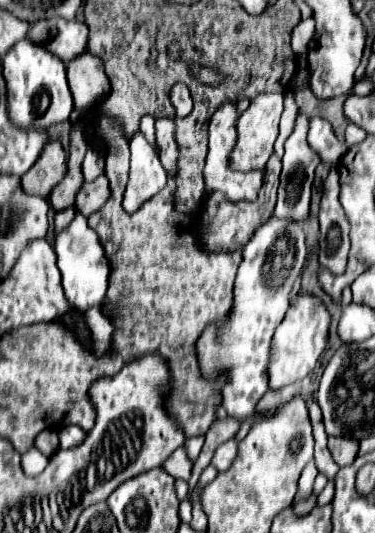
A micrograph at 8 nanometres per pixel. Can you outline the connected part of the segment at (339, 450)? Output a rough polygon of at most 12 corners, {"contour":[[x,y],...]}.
{"contour":[[328,438],[338,466],[348,466],[358,454],[358,440]]}

